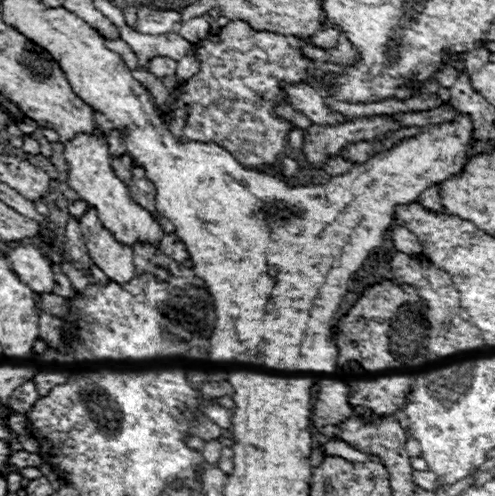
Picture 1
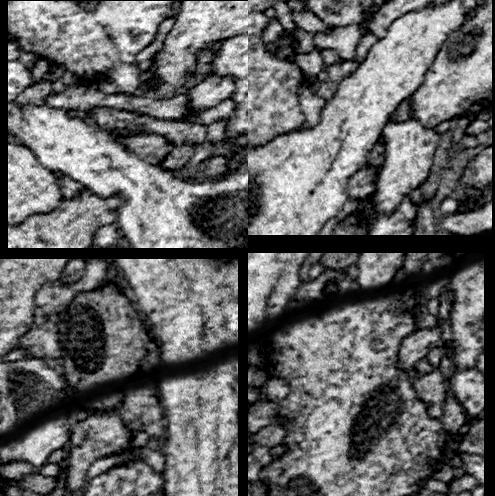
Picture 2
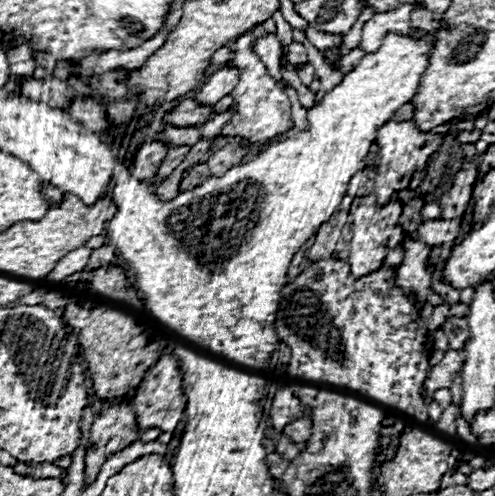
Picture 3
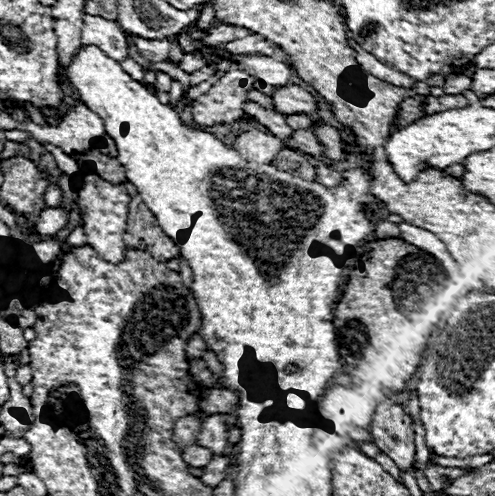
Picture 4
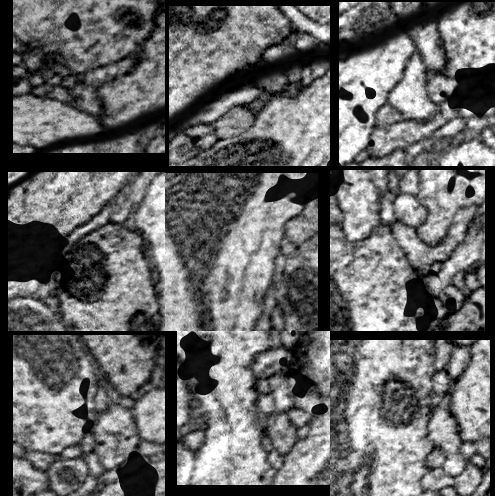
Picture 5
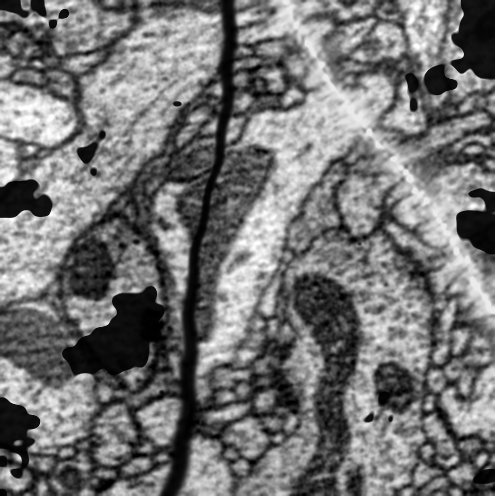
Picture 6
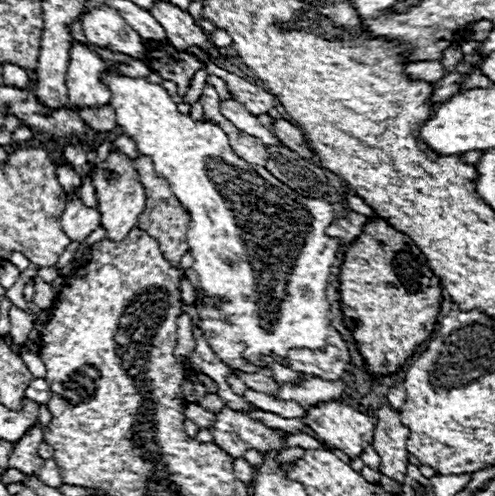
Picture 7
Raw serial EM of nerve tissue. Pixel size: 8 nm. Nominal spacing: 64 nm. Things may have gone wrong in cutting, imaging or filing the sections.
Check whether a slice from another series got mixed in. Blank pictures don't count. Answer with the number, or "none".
none

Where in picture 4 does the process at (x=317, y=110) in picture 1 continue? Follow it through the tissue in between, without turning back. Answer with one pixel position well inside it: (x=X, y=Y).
(x=262, y=67)

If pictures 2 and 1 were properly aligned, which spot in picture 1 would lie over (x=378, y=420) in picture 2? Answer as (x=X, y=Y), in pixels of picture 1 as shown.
(x=98, y=408)

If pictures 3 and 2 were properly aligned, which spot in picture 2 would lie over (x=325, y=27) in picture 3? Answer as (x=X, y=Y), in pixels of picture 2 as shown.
(x=333, y=18)

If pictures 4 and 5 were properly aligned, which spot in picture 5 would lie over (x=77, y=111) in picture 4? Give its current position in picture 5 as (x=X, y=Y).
(x=414, y=87)

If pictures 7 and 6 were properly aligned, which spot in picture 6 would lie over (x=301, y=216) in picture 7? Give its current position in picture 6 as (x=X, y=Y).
(x=195, y=208)

